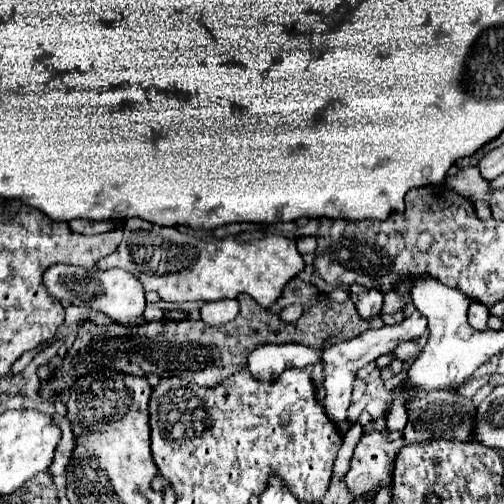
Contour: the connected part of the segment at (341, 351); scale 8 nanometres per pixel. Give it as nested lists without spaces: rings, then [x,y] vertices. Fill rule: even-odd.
[[[414,311],[410,317],[406,317],[402,323],[398,325],[390,325],[390,327],[380,327],[380,329],[368,329],[366,333],[362,333],[360,337],[354,337],[352,341],[344,341],[340,345],[332,345],[328,349],[322,349],[322,367],[324,367],[324,381],[322,387],[326,391],[324,397],[324,409],[326,415],[332,423],[340,423],[346,419],[346,409],[350,405],[350,395],[352,395],[352,383],[356,379],[358,369],[362,369],[364,365],[372,363],[374,359],[378,359],[380,355],[390,353],[398,343],[402,341],[412,341],[418,339],[420,335],[426,333],[426,319]]]

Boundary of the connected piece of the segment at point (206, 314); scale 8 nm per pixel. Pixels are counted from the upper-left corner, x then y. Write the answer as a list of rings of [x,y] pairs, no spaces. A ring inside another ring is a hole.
[[[222,299],[216,303],[206,303],[201,308],[200,318],[206,325],[220,327],[230,323],[238,315],[238,301],[236,299]]]

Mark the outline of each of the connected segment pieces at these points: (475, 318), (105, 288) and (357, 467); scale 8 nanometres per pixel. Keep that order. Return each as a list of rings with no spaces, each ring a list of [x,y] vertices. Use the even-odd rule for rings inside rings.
[[[472,303],[468,309],[468,321],[474,329],[486,329],[488,327],[488,307],[482,303]]]
[[[54,265],[44,273],[44,285],[50,295],[54,295],[60,301],[68,301],[72,305],[90,305],[90,309],[102,311],[108,317],[112,317],[116,323],[128,325],[138,319],[142,319],[146,299],[144,299],[144,287],[132,273],[124,269],[108,269],[108,271],[88,271],[74,265]]]
[[[372,431],[358,441],[350,469],[346,473],[348,491],[360,499],[368,491],[388,487],[392,483],[392,465],[396,453],[404,447],[402,433]]]

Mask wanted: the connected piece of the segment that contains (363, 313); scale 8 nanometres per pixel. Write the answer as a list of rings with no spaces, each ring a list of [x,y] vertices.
[[[352,285],[350,287],[350,299],[356,305],[356,311],[360,317],[370,319],[382,313],[382,293],[376,289],[366,289],[362,285]]]

